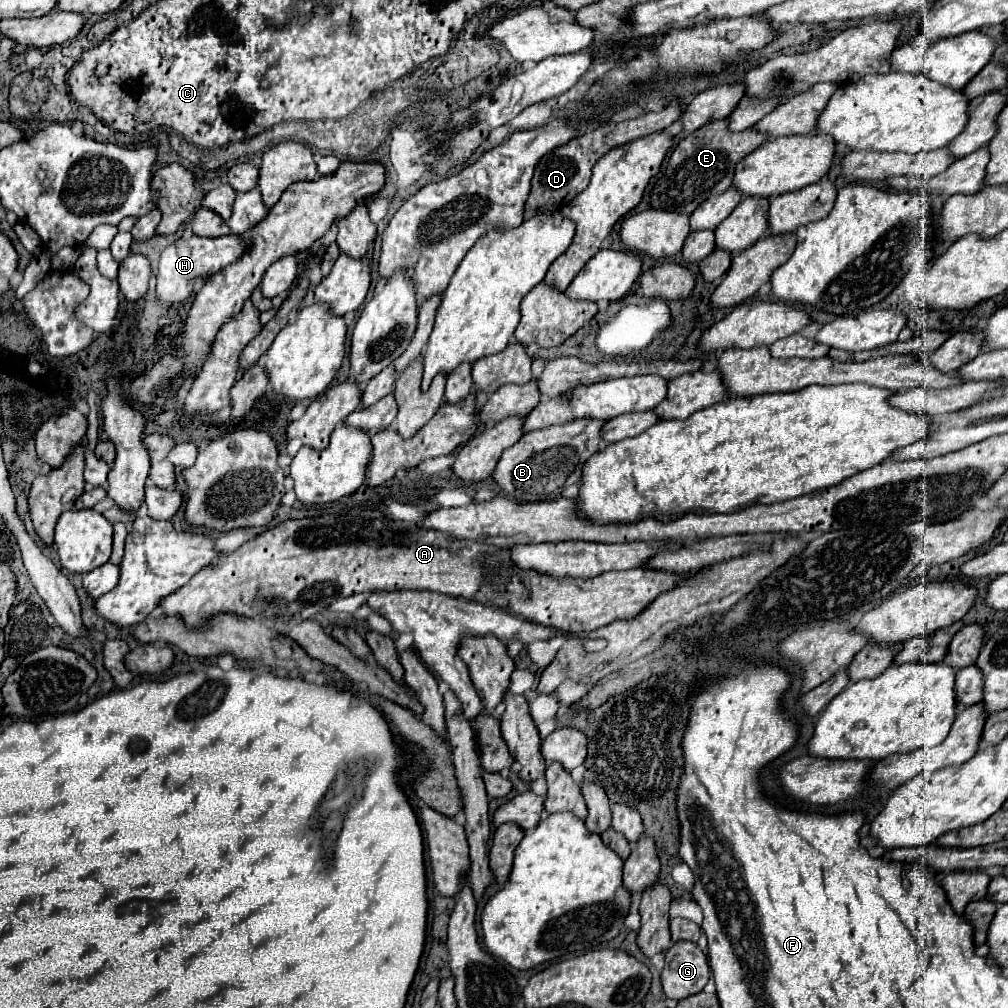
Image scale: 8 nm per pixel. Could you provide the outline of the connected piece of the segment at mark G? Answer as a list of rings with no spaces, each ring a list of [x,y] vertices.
[[[678,941],[666,951],[662,987],[668,999],[682,1001],[700,993],[710,979],[706,953],[692,941]]]

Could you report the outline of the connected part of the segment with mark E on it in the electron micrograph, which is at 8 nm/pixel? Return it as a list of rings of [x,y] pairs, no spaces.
[[[728,119],[712,121],[690,133],[676,145],[668,165],[664,167],[664,177],[660,175],[650,191],[650,205],[654,209],[692,213],[704,199],[726,191],[732,185],[736,163],[740,163],[748,153],[758,149],[768,139],[768,135],[758,133],[756,129],[734,133],[728,129],[728,123]]]

